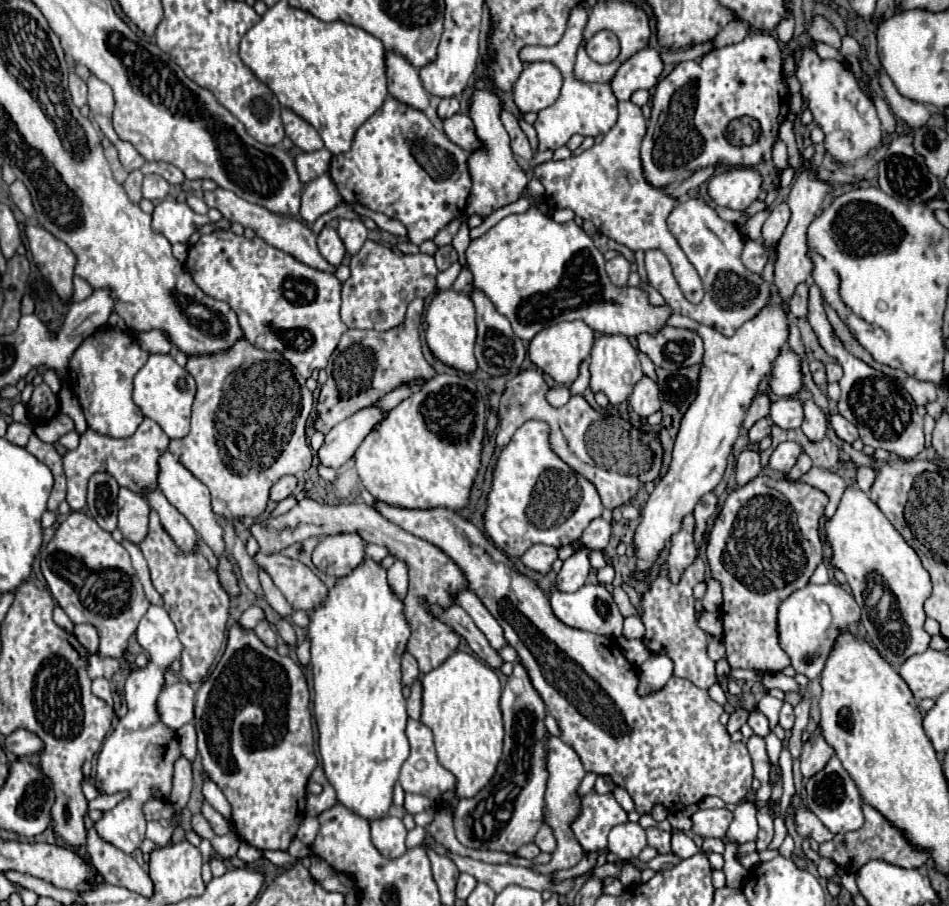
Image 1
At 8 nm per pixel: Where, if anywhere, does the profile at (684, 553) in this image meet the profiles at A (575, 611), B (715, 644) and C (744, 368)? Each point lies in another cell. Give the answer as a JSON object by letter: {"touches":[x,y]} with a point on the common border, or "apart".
{"A":"apart","B":"apart","C":{"touches":[680,526]}}

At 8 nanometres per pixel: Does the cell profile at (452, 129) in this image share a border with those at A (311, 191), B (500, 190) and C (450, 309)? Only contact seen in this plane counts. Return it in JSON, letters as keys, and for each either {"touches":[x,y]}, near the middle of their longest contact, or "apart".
{"A":"apart","B":{"touches":[474,132]},"C":"apart"}

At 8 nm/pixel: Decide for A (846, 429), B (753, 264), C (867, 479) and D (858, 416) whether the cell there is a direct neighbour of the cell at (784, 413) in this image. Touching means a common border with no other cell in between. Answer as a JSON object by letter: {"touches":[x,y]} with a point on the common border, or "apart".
{"A":"apart","B":"apart","C":"apart","D":"apart"}

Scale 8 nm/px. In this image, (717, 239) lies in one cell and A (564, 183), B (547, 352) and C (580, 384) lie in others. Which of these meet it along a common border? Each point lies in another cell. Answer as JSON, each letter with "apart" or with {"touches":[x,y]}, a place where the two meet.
{"A":{"touches":[687,260]},"B":"apart","C":"apart"}

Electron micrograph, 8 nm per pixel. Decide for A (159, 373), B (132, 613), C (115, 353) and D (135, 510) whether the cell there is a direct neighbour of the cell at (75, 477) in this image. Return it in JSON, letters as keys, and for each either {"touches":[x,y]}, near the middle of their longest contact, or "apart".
{"A":{"touches":[159,427]},"B":{"touches":[78,511]},"C":{"touches":[116,438]},"D":{"touches":[132,490]}}

